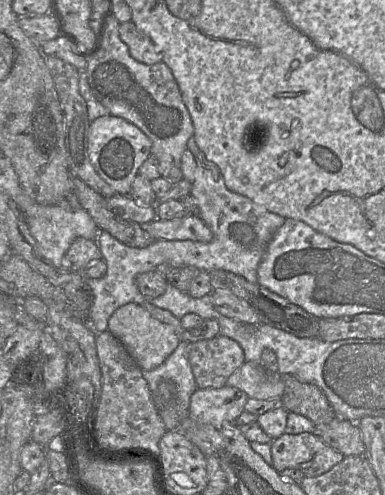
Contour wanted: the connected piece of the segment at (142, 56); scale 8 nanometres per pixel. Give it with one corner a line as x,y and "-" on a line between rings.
132,21
120,23
119,35
135,60
147,65
162,61
162,54
157,46

